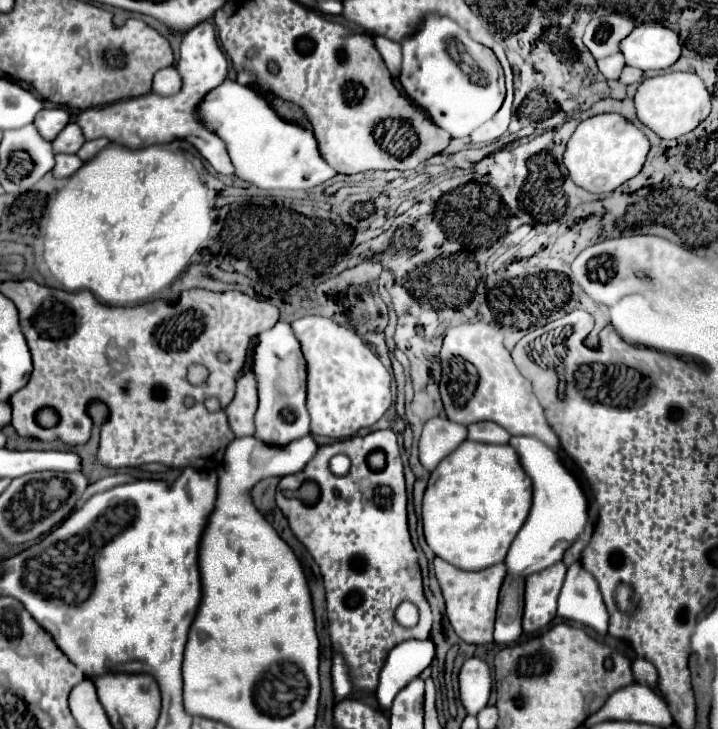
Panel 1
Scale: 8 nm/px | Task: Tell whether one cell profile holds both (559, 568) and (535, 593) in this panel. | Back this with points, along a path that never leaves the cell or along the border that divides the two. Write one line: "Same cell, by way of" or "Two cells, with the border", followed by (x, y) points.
Same cell, by way of (544, 580)

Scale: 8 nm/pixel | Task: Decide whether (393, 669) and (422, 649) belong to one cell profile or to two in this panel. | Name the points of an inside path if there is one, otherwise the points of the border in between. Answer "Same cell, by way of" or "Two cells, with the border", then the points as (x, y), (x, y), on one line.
Same cell, by way of (407, 660)

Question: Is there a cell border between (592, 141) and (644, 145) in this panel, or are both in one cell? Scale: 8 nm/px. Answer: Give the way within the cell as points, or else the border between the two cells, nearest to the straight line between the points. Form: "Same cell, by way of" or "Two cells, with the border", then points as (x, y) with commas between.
Same cell, by way of (618, 139)

